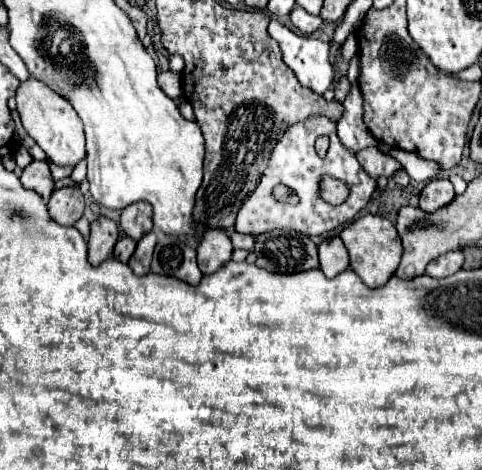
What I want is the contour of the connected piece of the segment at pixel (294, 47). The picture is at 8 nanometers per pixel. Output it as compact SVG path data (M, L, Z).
M276 19L270 21L268 33L278 41L284 53L284 63L294 71L302 87L308 87L316 93L324 93L330 87L334 69L328 61L328 41L296 35Z

